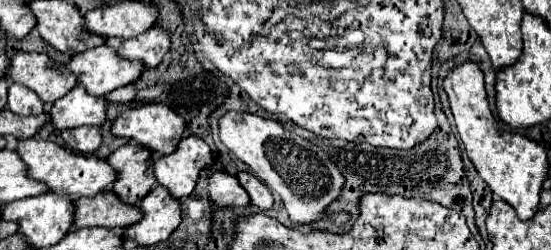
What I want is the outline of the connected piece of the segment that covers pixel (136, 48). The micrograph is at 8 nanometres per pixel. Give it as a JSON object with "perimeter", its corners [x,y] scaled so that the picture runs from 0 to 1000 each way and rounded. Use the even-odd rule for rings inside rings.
{"perimeter":[[[274,108],[270,124],[241,156],[194,156],[194,188],[209,196],[223,236],[249,236],[263,276],[278,276],[292,252],[296,220],[307,204],[307,140],[292,108]]]}

